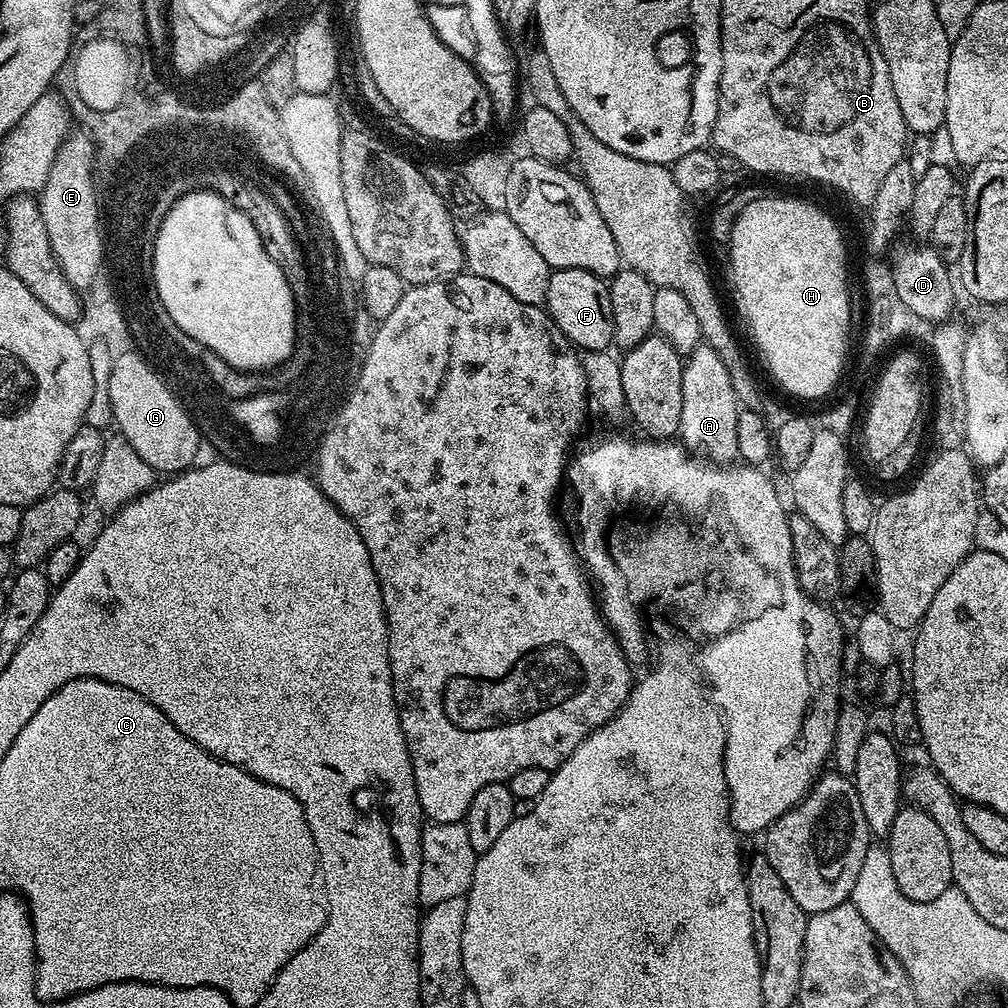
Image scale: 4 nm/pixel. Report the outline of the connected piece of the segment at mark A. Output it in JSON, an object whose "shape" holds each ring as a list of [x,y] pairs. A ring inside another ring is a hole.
{"shape":[[[696,348],[687,357],[682,374],[682,422],[678,440],[689,453],[701,452],[716,462],[732,462],[738,457],[738,403],[730,374],[714,349]]]}

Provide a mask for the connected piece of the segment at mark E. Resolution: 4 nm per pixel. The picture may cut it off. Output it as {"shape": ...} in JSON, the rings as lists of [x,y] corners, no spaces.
{"shape":[[[76,134],[69,135],[68,139],[65,140],[64,145],[58,150],[58,154],[54,158],[54,166],[50,166],[50,178],[46,178],[46,186],[39,193],[38,203],[40,205],[40,213],[42,214],[42,222],[46,222],[46,234],[50,238],[50,246],[54,250],[54,258],[60,263],[60,269],[64,271],[64,277],[71,282],[73,288],[77,290],[88,290],[94,282],[97,275],[102,272],[105,267],[105,237],[102,235],[102,204],[96,201],[96,180],[97,177],[94,173],[97,171],[97,157],[96,147],[93,144],[91,137],[87,134]]]}

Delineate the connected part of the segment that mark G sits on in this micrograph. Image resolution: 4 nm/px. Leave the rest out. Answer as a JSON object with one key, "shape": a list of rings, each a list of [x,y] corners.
{"shape":[[[139,351],[119,353],[110,370],[109,402],[119,435],[157,474],[179,474],[197,463],[202,435],[191,413],[168,388],[166,380]]]}

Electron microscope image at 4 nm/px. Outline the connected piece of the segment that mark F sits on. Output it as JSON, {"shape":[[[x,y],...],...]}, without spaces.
{"shape":[[[557,268],[549,275],[544,298],[548,315],[569,345],[584,352],[602,352],[613,347],[610,294],[601,277],[577,268]]]}

